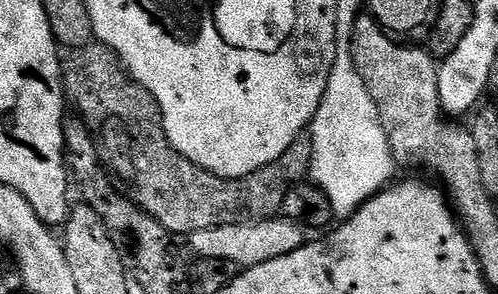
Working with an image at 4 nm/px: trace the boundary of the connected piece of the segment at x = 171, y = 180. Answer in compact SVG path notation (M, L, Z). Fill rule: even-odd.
M94 42L72 49L63 60L63 87L68 103L77 107L76 115L84 120L96 140L97 150L101 153L106 169L128 189L137 205L155 217L171 234L211 230L215 226L243 226L274 219L280 213L283 198L287 198L289 191L310 175L313 138L309 134L297 136L295 142L291 142L291 146L287 146L287 150L275 158L275 162L239 178L223 178L195 166L195 162L183 158L179 150L169 145L155 98L130 78L120 58L106 44Z

